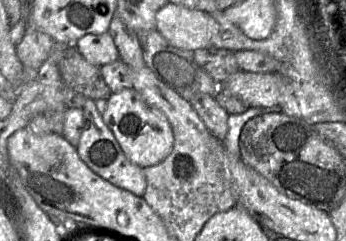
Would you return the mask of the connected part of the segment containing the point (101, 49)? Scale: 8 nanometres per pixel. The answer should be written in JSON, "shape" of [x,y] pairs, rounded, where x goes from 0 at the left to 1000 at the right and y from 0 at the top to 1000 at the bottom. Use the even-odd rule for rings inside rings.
{"shape":[[[312,129],[286,145],[243,145],[225,162],[217,191],[260,266],[283,278],[347,245],[344,212]]]}

